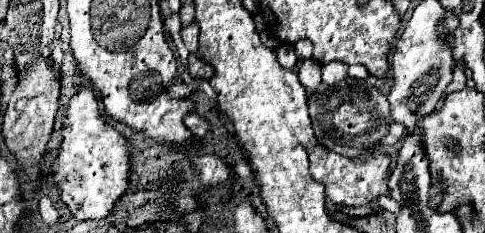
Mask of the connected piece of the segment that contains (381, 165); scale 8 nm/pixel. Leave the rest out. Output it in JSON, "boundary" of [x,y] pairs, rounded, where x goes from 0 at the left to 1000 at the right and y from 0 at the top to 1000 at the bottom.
{"boundary":[[[647,622],[643,639],[635,639],[635,665],[639,665],[643,760],[652,760],[652,777],[668,785],[672,845],[693,880],[742,888],[742,880],[759,880],[763,863],[771,863],[788,837],[804,837],[800,760],[804,760],[808,674],[796,657],[767,657],[755,691],[726,691],[718,674],[705,674],[705,665],[693,665],[693,657],[668,639],[664,622]]]}

